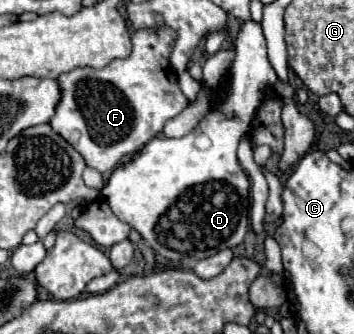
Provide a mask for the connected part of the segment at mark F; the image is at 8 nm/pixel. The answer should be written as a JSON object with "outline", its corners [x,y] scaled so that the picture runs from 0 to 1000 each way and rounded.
{"outline":[[[472,81],[381,93],[370,105],[376,159],[359,177],[325,177],[291,207],[206,207],[167,231],[178,290],[138,374],[234,464],[251,500],[314,518],[353,470],[398,452],[410,428],[455,398],[477,356],[534,314],[466,165],[466,153],[483,153],[489,117],[494,99]]]}

